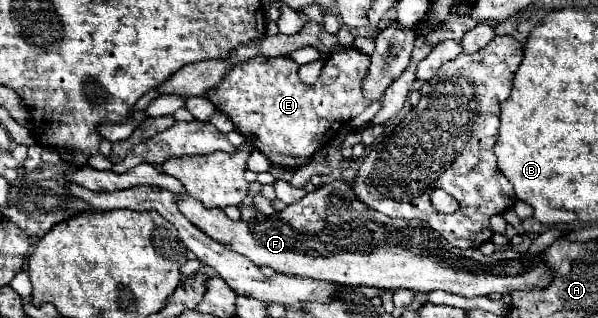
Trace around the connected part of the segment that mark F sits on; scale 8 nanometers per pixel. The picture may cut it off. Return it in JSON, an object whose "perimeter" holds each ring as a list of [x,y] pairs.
{"perimeter":[[[337,179],[329,185],[321,185],[319,189],[307,193],[303,199],[287,205],[283,211],[267,217],[257,213],[255,219],[249,221],[231,221],[221,209],[205,209],[201,201],[195,201],[191,195],[175,195],[177,209],[203,233],[211,239],[219,241],[227,249],[241,253],[251,259],[257,267],[269,265],[277,273],[299,275],[311,279],[327,279],[337,281],[341,285],[369,285],[379,289],[411,289],[419,293],[429,293],[435,289],[443,289],[449,293],[457,293],[463,297],[491,295],[491,293],[511,293],[515,289],[545,289],[549,281],[553,281],[553,271],[543,263],[541,255],[519,253],[519,251],[501,251],[493,255],[483,255],[479,249],[457,249],[449,245],[439,233],[431,231],[419,219],[391,219],[383,213],[377,213],[363,205],[349,183]]]}

